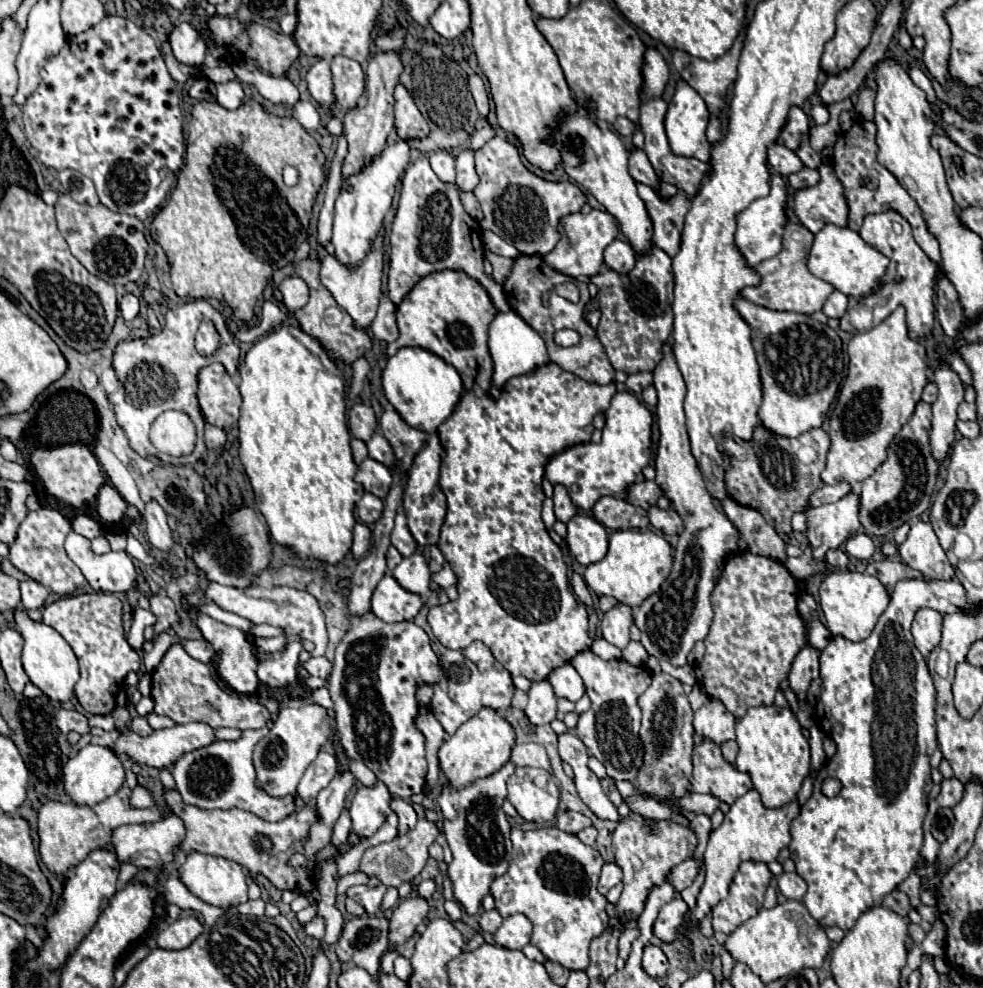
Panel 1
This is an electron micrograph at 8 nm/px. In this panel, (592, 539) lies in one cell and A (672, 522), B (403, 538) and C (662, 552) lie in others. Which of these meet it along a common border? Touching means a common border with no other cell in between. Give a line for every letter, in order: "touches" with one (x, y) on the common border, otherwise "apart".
A: apart
B: apart
C: touches (604, 556)

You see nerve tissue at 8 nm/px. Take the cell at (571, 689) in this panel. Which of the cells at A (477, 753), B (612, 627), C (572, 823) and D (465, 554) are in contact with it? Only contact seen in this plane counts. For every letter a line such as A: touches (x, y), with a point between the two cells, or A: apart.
A: apart
B: apart
C: apart
D: touches (556, 668)

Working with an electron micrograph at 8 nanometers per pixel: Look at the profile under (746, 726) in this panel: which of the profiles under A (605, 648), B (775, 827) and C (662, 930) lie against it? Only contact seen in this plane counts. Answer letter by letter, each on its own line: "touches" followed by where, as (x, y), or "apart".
A: apart
B: touches (768, 806)
C: apart

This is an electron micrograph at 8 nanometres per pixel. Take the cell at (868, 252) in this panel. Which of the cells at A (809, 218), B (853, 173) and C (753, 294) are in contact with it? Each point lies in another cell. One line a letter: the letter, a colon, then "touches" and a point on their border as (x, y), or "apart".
A: touches (831, 224)
B: touches (852, 229)
C: touches (811, 271)

